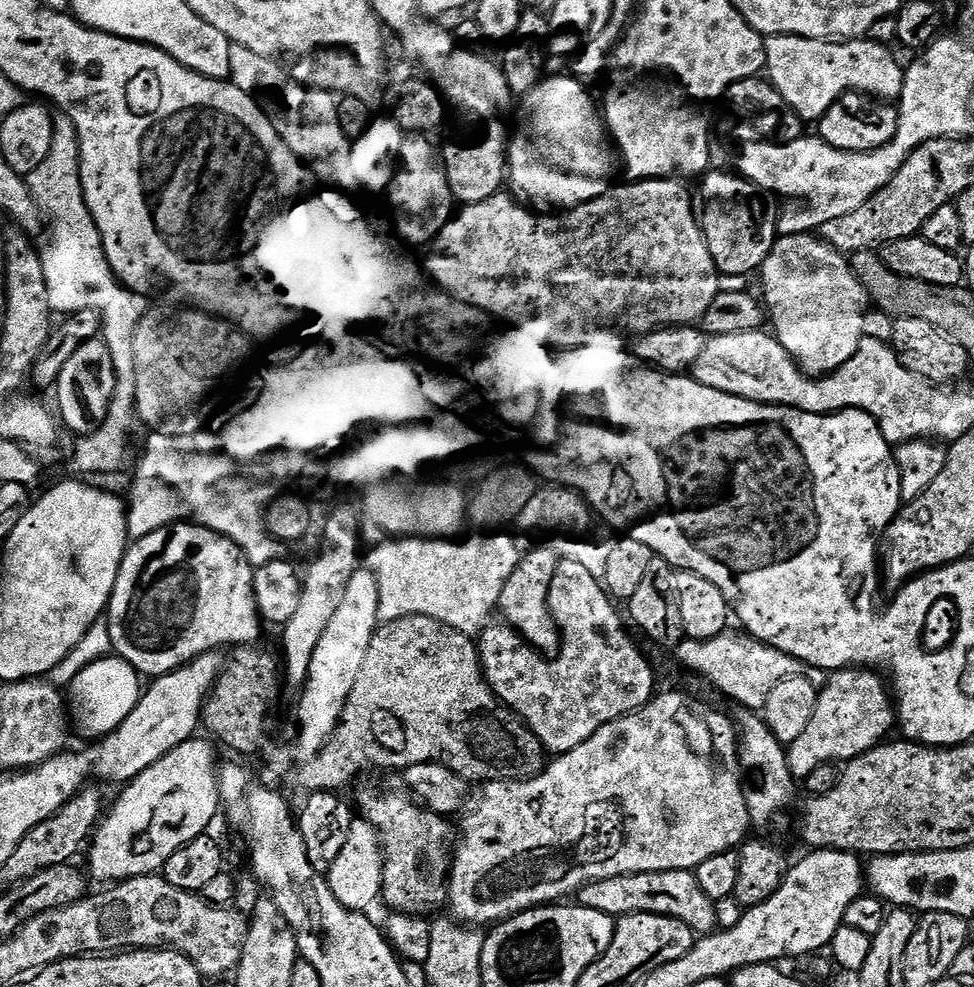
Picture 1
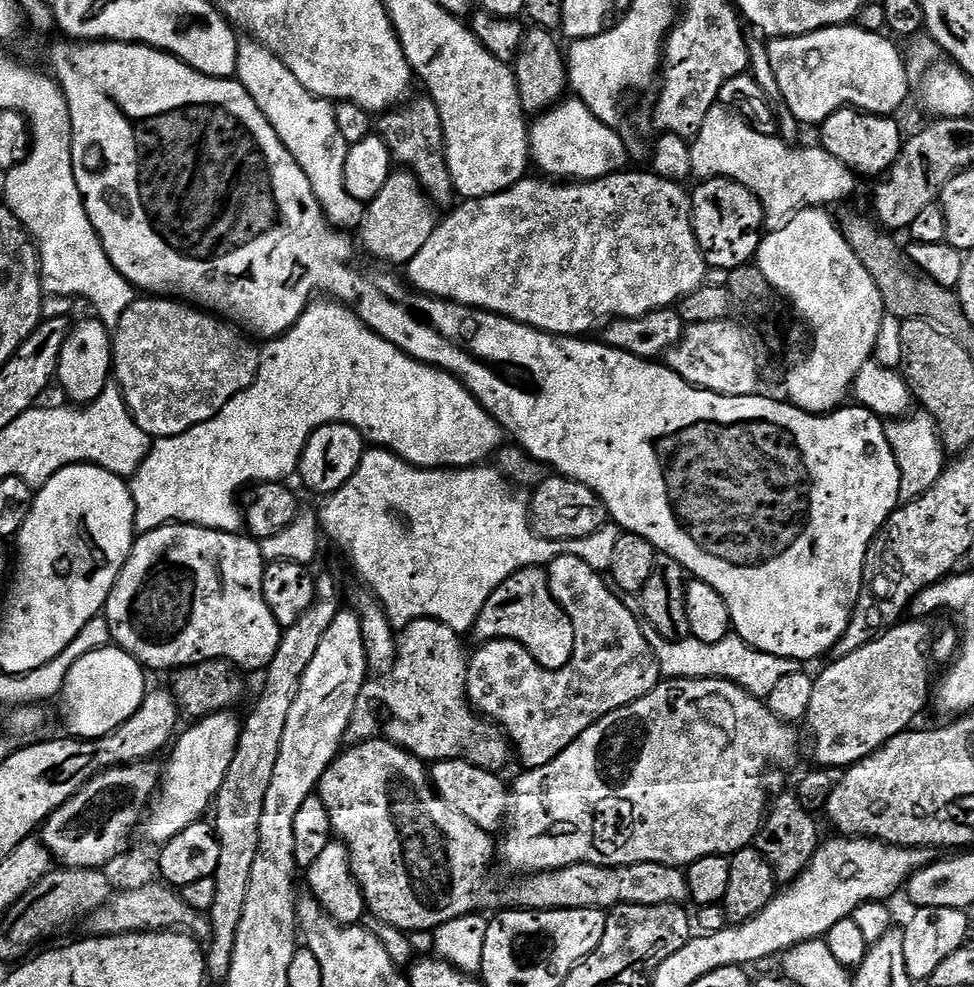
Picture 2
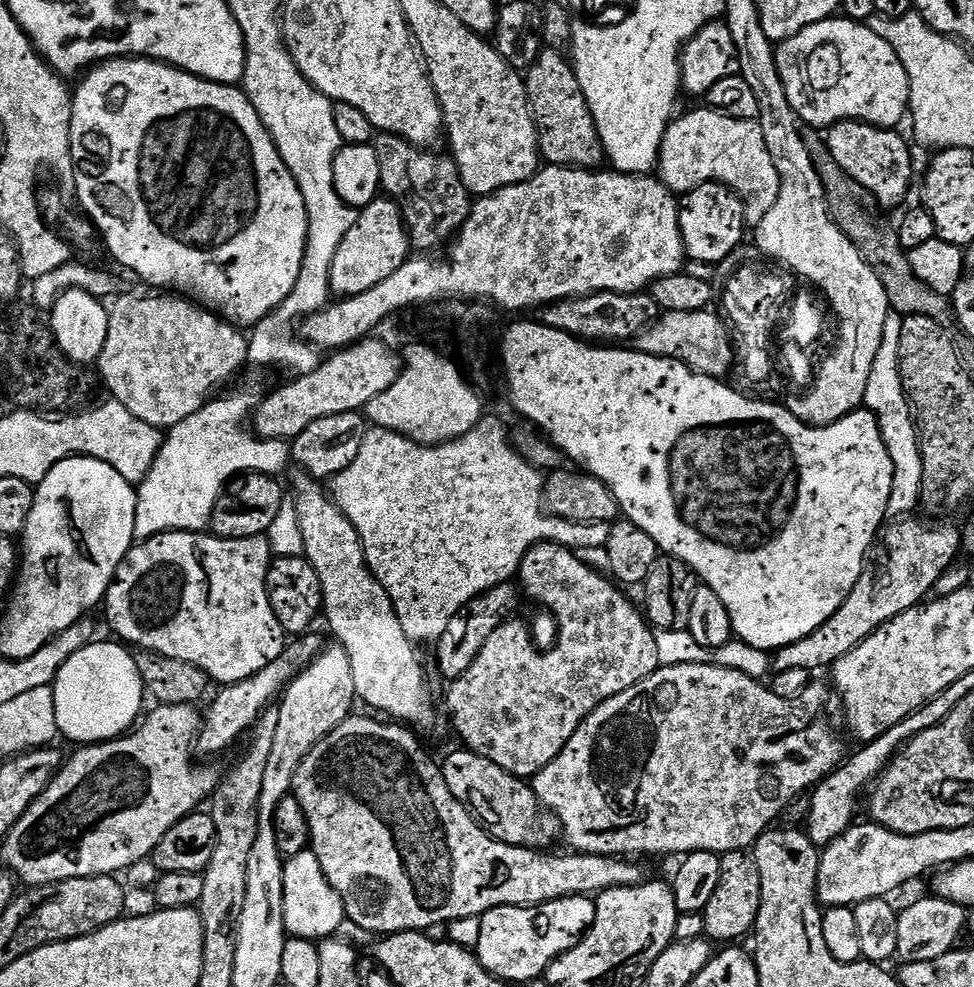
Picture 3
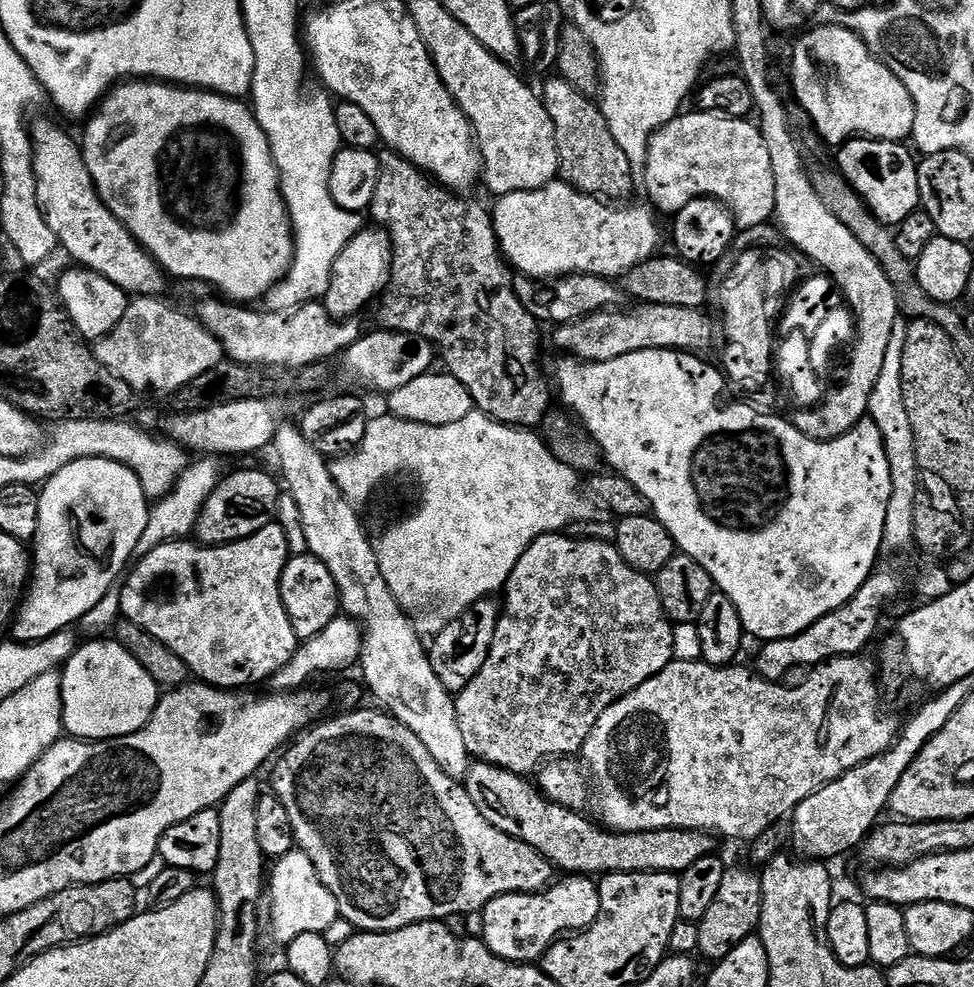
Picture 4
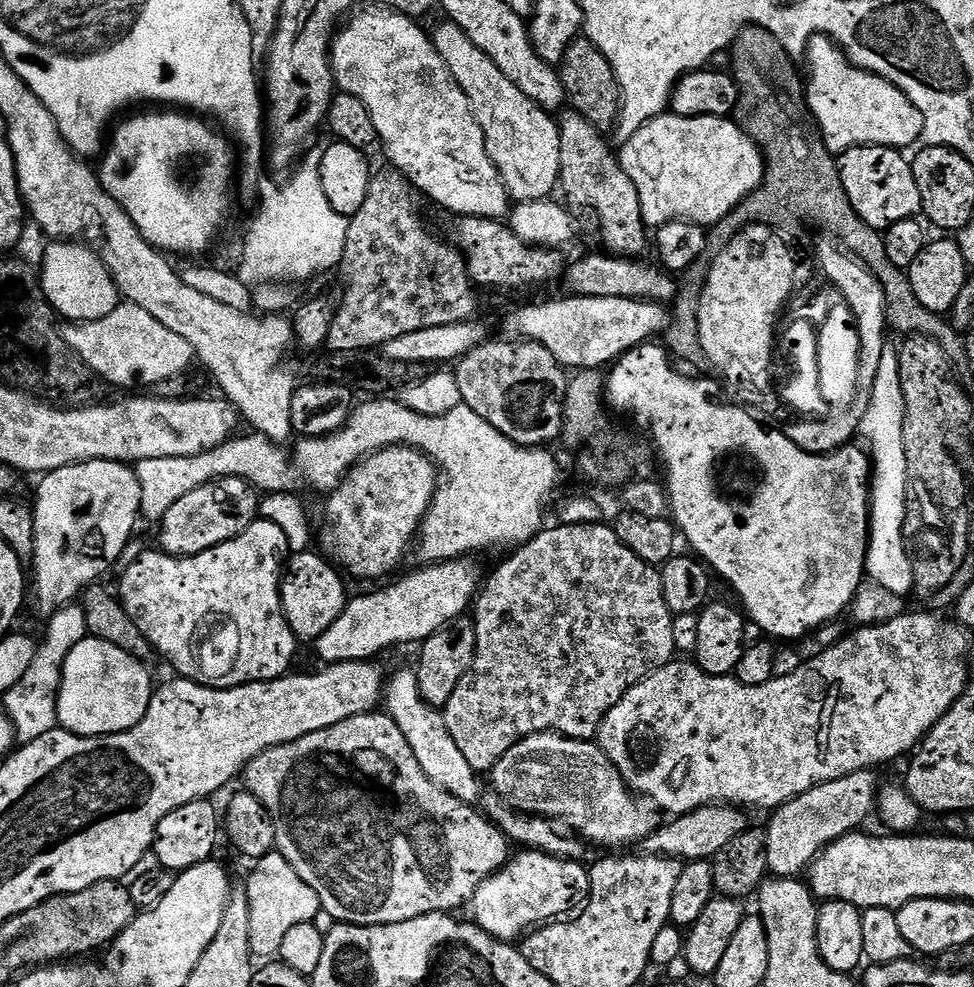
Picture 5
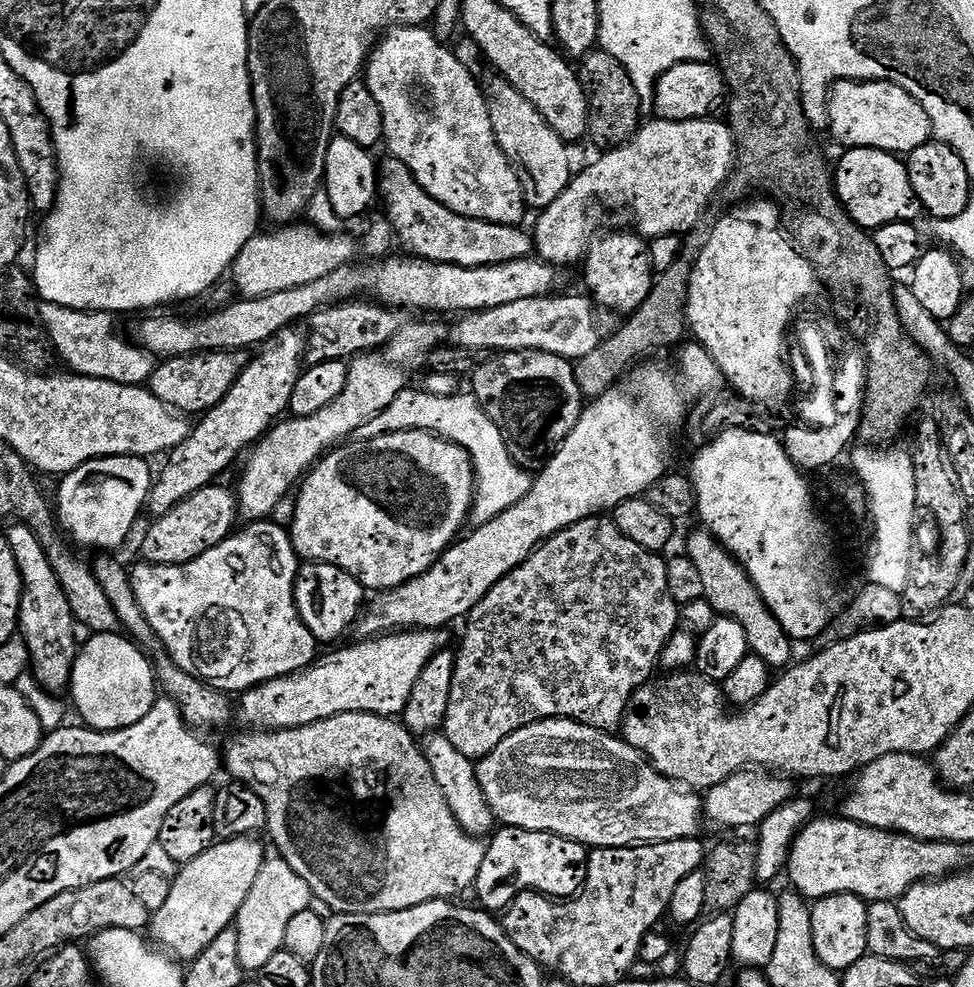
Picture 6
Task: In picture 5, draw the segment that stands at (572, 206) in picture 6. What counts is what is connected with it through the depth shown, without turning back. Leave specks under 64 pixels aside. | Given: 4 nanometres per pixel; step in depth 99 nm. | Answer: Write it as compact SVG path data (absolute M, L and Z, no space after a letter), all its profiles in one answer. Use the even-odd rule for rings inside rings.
M671 114L656 116L650 122L646 122L646 126L642 126L642 130L638 130L638 134L634 134L629 140L623 141L621 148L624 149L619 149L618 152L620 165L622 170L626 170L626 174L630 176L630 182L634 182L634 187L638 190L638 202L642 202L642 218L645 225L652 230L660 228L666 222L674 222L675 220L689 220L695 224L705 226L714 225L722 218L730 215L764 181L764 157L760 154L760 147L736 125L735 119L732 118L722 116L674 116Z

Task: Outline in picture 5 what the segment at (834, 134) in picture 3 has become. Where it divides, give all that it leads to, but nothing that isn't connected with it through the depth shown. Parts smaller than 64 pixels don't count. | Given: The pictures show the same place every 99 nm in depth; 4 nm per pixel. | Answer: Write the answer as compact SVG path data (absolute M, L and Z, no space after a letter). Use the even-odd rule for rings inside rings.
M865 146L851 148L839 157L842 186L854 206L854 210L871 228L885 229L894 222L910 220L921 215L922 194L918 194L918 182L914 182L909 157L895 148Z

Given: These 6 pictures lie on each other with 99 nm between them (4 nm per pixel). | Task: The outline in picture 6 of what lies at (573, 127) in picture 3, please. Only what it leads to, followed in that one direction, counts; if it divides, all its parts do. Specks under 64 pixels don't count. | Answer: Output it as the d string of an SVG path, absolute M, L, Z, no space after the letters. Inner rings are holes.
M632 230L600 234L589 243L582 269L587 295L597 309L605 308L608 312L617 312L620 318L627 318L646 302L654 279L648 246L649 241Z

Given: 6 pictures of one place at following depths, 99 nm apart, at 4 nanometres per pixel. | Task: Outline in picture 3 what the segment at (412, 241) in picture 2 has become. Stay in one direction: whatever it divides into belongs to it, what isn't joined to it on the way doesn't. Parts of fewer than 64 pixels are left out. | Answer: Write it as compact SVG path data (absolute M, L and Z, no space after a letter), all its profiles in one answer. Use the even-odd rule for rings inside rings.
M378 198L357 215L354 226L342 238L342 246L338 246L338 254L334 254L334 266L330 270L332 292L340 298L362 294L378 286L378 282L386 282L409 256L408 225L404 223L400 205L391 198Z

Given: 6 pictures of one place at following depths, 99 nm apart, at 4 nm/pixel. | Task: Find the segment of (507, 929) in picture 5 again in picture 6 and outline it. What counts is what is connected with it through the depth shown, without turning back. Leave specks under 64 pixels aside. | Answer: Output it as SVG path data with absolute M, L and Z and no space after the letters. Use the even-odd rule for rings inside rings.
M501 827L491 837L490 843L474 885L474 893L480 899L479 907L489 913L499 913L523 892L539 894L544 898L572 898L584 887L589 849L583 844L549 832L527 832L521 828L506 827Z

